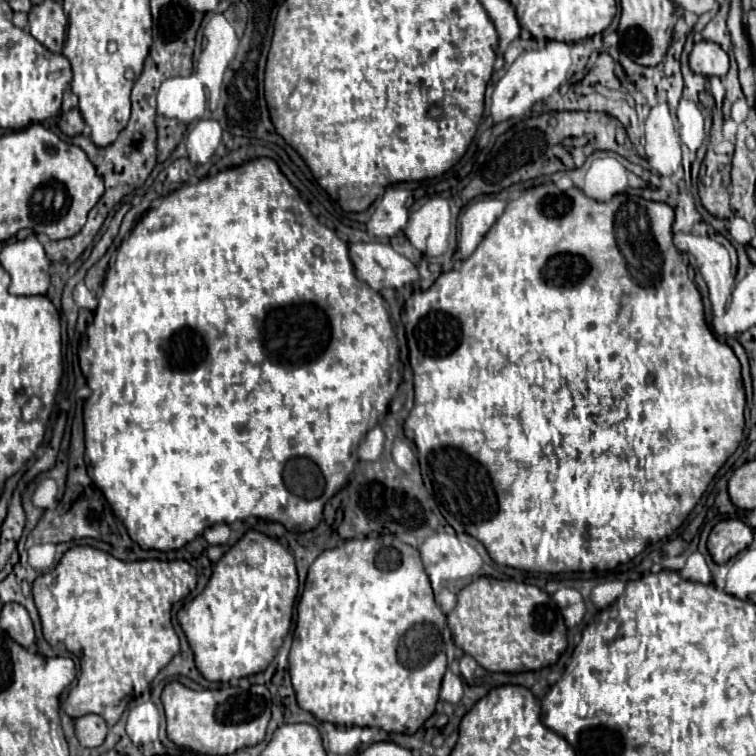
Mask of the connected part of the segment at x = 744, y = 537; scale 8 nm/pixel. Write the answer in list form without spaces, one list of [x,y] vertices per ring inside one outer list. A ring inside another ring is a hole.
[[[724,519],[714,525],[708,537],[708,551],[716,563],[728,563],[752,543],[752,529],[740,519]]]

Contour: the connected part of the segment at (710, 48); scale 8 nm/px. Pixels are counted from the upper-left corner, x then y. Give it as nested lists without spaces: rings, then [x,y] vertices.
[[[700,41],[690,53],[690,69],[706,77],[724,77],[728,73],[728,55],[724,49],[712,41]]]

